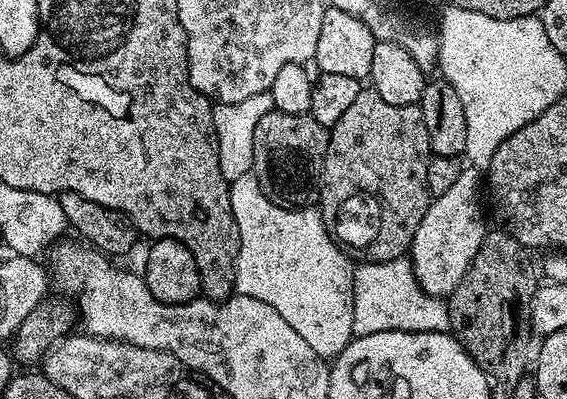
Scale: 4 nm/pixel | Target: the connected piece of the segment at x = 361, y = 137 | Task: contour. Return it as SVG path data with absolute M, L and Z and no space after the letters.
M373 90L357 94L345 114L330 125L323 172L319 175L317 207L336 241L368 264L402 257L414 242L414 235L428 208L427 175L431 157L429 130L425 130L425 118L418 104L392 106Z

